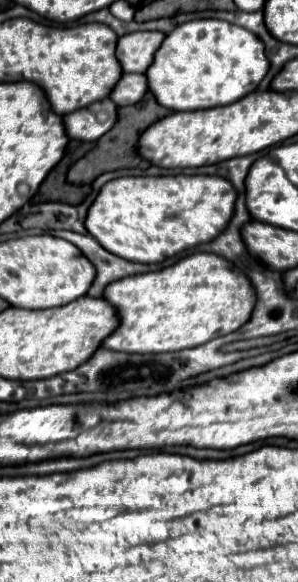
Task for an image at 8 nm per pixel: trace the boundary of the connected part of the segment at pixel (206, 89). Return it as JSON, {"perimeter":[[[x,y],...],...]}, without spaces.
{"perimeter":[[[195,19],[177,25],[147,69],[149,91],[173,111],[195,111],[229,105],[259,87],[269,71],[265,45],[245,27],[221,19]]]}

